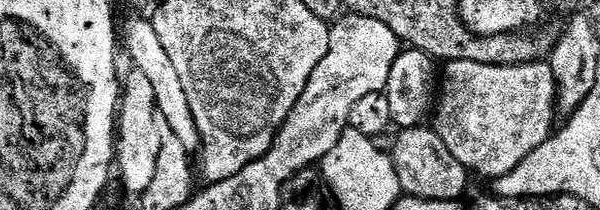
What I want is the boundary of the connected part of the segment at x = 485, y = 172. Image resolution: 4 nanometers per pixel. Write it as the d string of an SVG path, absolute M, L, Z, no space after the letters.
M471 60L446 62L439 90L435 113L431 118L432 129L437 131L439 140L447 144L451 156L455 156L459 164L463 164L474 175L482 174L486 180L498 178L514 170L554 133L557 85L548 61L528 62L522 66L492 66L475 64Z

